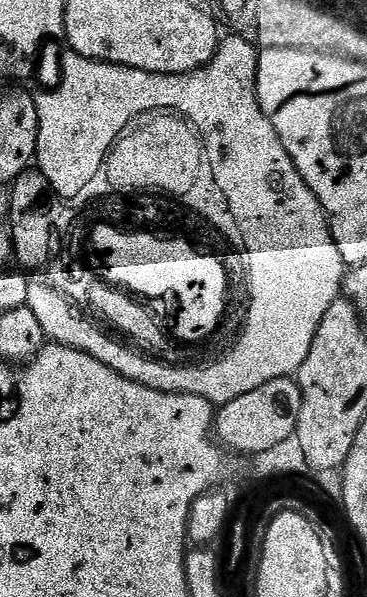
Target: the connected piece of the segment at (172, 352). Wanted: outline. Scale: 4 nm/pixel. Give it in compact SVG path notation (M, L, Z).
M227 35L220 40L219 50L211 62L192 73L177 75L137 71L124 65L90 61L79 53L64 53L63 82L59 89L35 97L39 120L35 161L45 179L49 179L56 198L62 193L79 193L79 189L91 181L91 173L100 169L99 161L103 161L107 145L115 145L115 141L119 141L119 157L127 153L131 161L135 161L135 157L143 157L143 145L147 145L147 165L155 161L155 165L159 165L159 173L167 173L167 177L171 177L175 169L187 169L187 173L191 173L191 181L195 181L195 189L211 189L211 197L215 197L215 209L211 209L211 213L215 213L215 221L235 237L235 245L251 245L251 270L259 276L259 293L255 296L255 309L251 309L247 338L243 345L239 345L238 351L212 355L209 351L197 351L194 344L171 340L168 345L157 345L141 359L139 353L132 354L114 341L100 336L91 317L83 314L83 309L74 301L47 291L43 279L31 279L26 306L33 315L37 315L37 323L41 323L41 331L45 331L48 342L93 355L93 359L101 359L101 363L113 367L113 371L125 375L130 381L160 389L163 393L204 397L216 407L249 391L257 391L261 383L298 374L309 355L309 347L313 347L313 339L317 335L317 327L321 327L321 319L325 319L325 311L329 311L344 292L345 266L341 251L337 251L337 243L333 243L329 218L317 195L313 195L305 179L301 179L273 123L269 123L259 105L255 80L259 74L260 50L244 37Z

